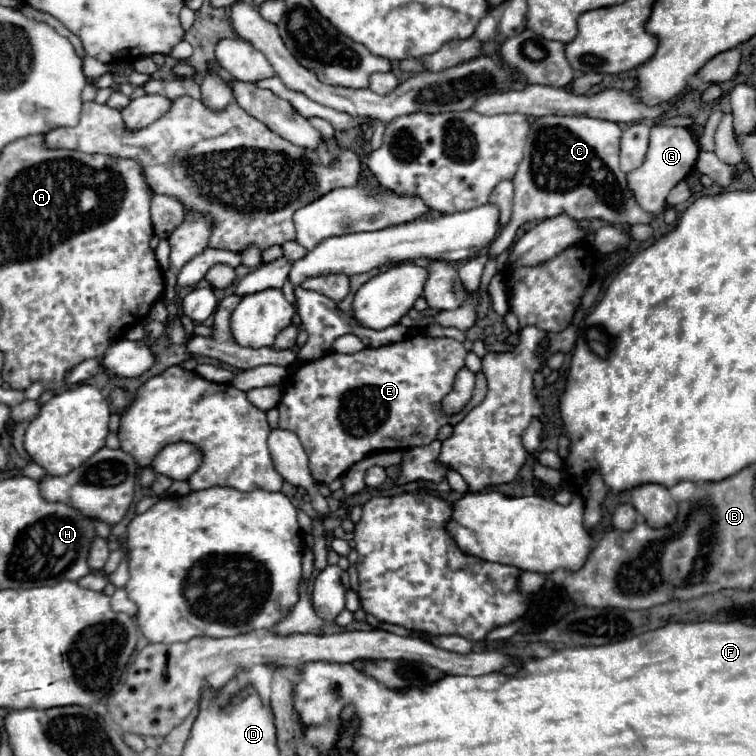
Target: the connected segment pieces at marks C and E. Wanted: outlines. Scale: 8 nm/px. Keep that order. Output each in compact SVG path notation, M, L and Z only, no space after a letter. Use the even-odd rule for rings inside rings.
M540 116L530 124L528 140L524 148L524 158L514 174L514 214L512 220L502 226L498 238L488 248L488 258L498 258L506 252L516 236L516 230L528 220L546 220L558 214L568 214L576 220L592 220L600 218L610 224L634 226L634 224L650 224L654 222L654 214L646 214L634 194L628 188L626 174L618 168L618 152L620 152L620 136L622 128L616 122L606 122L590 116Z
M418 334L380 348L364 348L356 354L330 352L318 360L304 362L292 376L292 382L286 386L278 404L280 428L290 430L300 438L304 452L310 460L310 472L314 480L320 484L330 484L332 480L340 478L352 464L360 462L372 452L408 450L414 446L430 444L432 440L436 440L436 432L444 424L456 426L474 406L478 406L478 402L482 402L488 390L486 376L482 372L476 374L472 400L460 414L446 416L440 410L440 400L452 390L454 376L464 366L466 354L466 348L458 340L430 338L426 334Z

